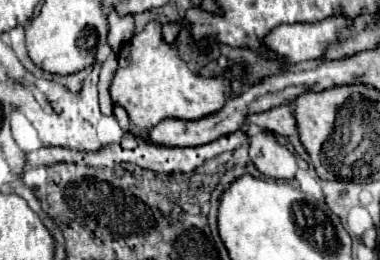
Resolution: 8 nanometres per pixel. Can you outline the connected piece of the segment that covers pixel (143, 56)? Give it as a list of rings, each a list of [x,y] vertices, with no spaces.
[[[150,21],[140,33],[126,41],[118,51],[118,69],[114,73],[114,85],[110,85],[110,95],[116,105],[122,105],[130,121],[136,127],[152,129],[166,117],[176,119],[200,119],[218,111],[230,97],[230,79],[244,79],[244,71],[232,65],[230,73],[222,77],[196,77],[184,61],[180,61],[176,47],[162,39],[162,25]]]

